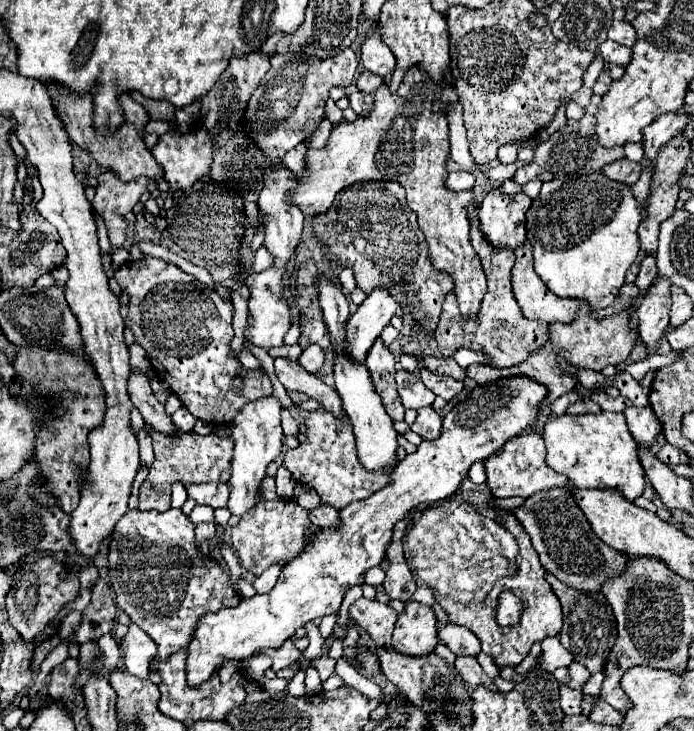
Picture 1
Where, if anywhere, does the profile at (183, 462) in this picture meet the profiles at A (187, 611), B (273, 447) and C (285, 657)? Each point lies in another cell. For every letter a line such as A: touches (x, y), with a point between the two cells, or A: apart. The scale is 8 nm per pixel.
A: touches (154, 510)
B: touches (231, 459)
C: apart

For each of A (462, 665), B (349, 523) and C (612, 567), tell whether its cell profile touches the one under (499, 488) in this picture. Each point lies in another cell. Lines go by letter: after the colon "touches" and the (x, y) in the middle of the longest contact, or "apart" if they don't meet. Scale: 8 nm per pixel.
A: apart
B: touches (505, 444)
C: touches (548, 489)

